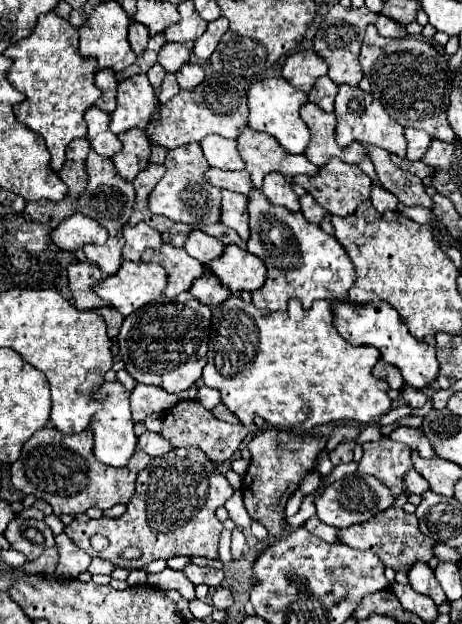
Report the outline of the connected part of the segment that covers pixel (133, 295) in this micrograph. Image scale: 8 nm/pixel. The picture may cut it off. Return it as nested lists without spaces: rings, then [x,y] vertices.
[[[122,261],[116,275],[104,277],[96,287],[96,295],[116,307],[124,317],[158,299],[166,289],[168,275],[164,267],[146,261]]]

